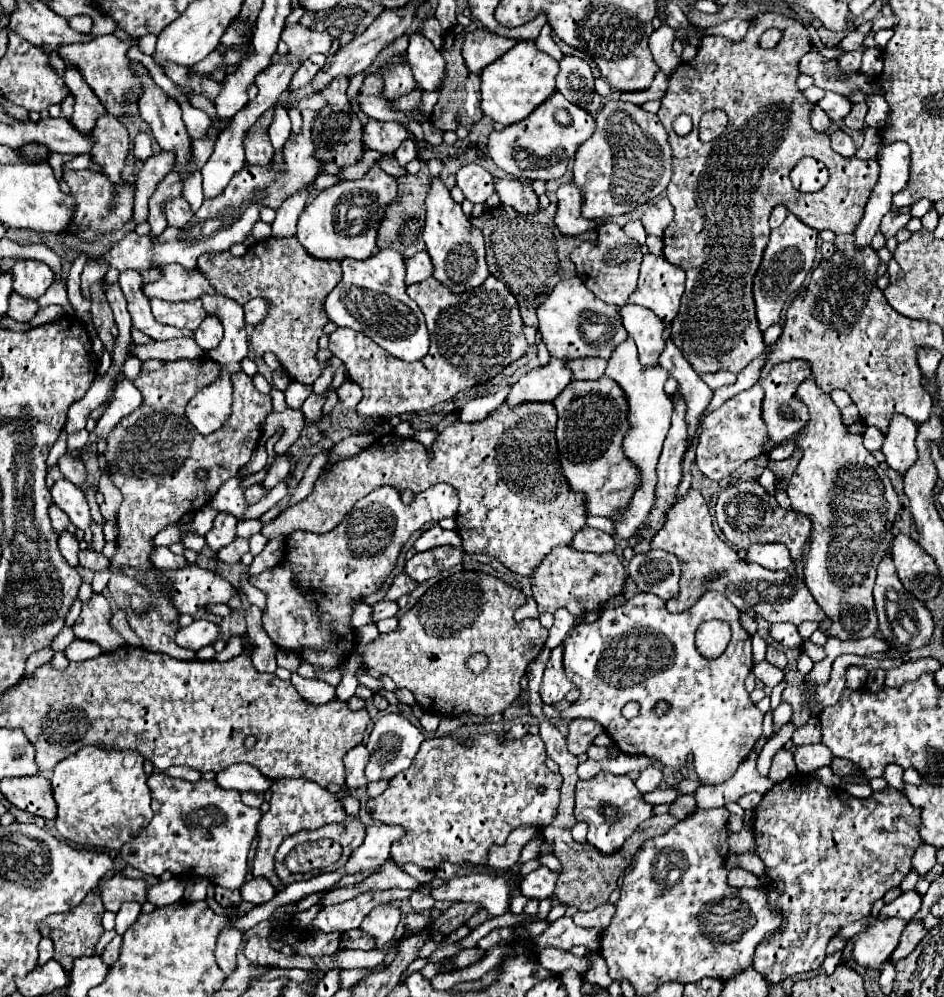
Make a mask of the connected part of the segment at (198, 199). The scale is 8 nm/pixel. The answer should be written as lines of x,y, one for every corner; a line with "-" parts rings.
193,169
189,171
187,177
183,177
183,191
181,195
187,199
187,203
191,205
191,211
199,211
201,203
203,203
203,189
201,189
201,169

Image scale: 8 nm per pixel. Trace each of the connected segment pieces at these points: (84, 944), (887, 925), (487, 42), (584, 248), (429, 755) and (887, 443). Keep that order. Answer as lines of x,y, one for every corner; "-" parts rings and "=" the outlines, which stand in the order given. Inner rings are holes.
91,891
83,903
79,907
75,907
69,913
57,913
57,915
49,915
45,921
41,921
41,933
43,937
49,937
55,943
55,959
61,963
61,967
65,969
67,977
71,973
73,961
75,957
83,957
83,955
95,955
95,945
99,943
101,935
103,935
103,925
101,925
101,917
103,917
103,901
101,895
97,891
=
869,917
869,925
853,941
853,959
863,967
881,969
899,943
903,919
897,917
=
477,29
473,33
467,33
463,43
463,59
469,71
479,73
483,67
493,63
497,57
501,57
505,51
509,51
517,41
505,39
499,35
491,35
483,29
=
603,223
597,229
599,237
595,243
583,241
573,253
571,261
577,267
577,277
585,283
585,287
595,293
601,301
609,305
627,305
629,295
637,289
637,277
639,277
639,265
641,265
641,247
639,243
633,243
623,229
617,223
=
507,731
485,733
471,737
471,743
459,743
455,737
427,737
421,743
417,759
407,771
389,781
389,787
383,795
367,801
367,811
373,819
387,825
405,827
405,835
393,843
391,857
399,865
419,865
429,871
437,871
445,861
449,863
487,863
487,849
493,843
505,843
509,833
519,825
539,825
547,827
559,807
559,789
563,777
551,773
545,765
547,753
545,743
539,735
525,735
521,739
503,739
-
539,787
545,787
545,793
539,793
=
893,415
889,423
889,431
883,441
883,455
891,469
899,471
901,475
915,463
917,449
915,449
915,437
917,437
917,423
911,421
905,415

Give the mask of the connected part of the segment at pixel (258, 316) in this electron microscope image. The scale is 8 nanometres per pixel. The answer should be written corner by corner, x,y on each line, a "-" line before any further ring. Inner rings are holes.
257,297
257,299
251,299
249,303
245,303
243,305
243,309
245,309
245,321
249,323
249,325
257,325
257,323
263,323
265,321
265,317
269,315
269,309
267,309
269,305
265,305
265,299
263,297

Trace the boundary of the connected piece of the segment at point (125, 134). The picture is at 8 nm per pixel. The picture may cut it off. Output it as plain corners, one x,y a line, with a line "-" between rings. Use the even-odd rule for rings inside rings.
103,115
97,119
93,129
95,145
89,151
93,161
103,165
101,173
109,175
109,179
121,179
121,169
129,151
129,131
127,127
113,115

